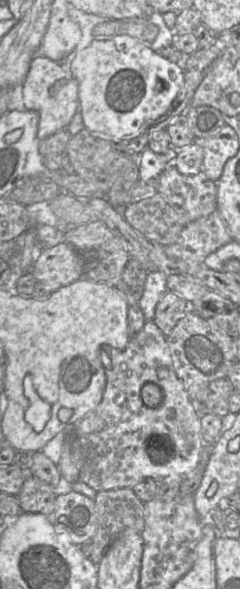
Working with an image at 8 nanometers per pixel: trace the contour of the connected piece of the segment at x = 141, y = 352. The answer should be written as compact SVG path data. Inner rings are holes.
M154 320L146 321L141 331L130 338L125 349L117 350L104 345L100 358L107 373L102 400L67 433L67 438L74 436L80 451L80 481L96 492L134 488L145 477L152 477L159 484L179 486L197 468L203 442L201 419L174 371L167 337ZM111 364L121 364L121 368L113 370ZM147 382L157 384L163 392L163 401L157 408L146 406L141 399L142 386Z

